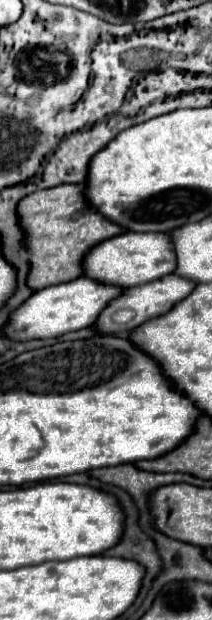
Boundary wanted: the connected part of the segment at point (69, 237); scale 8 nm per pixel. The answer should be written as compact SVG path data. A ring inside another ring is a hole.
M62 184L28 194L18 202L18 224L24 232L24 248L30 264L26 284L34 292L46 286L76 280L82 274L84 254L98 242L124 232L124 228L94 212L94 208L90 208L84 200L82 190L82 184Z

